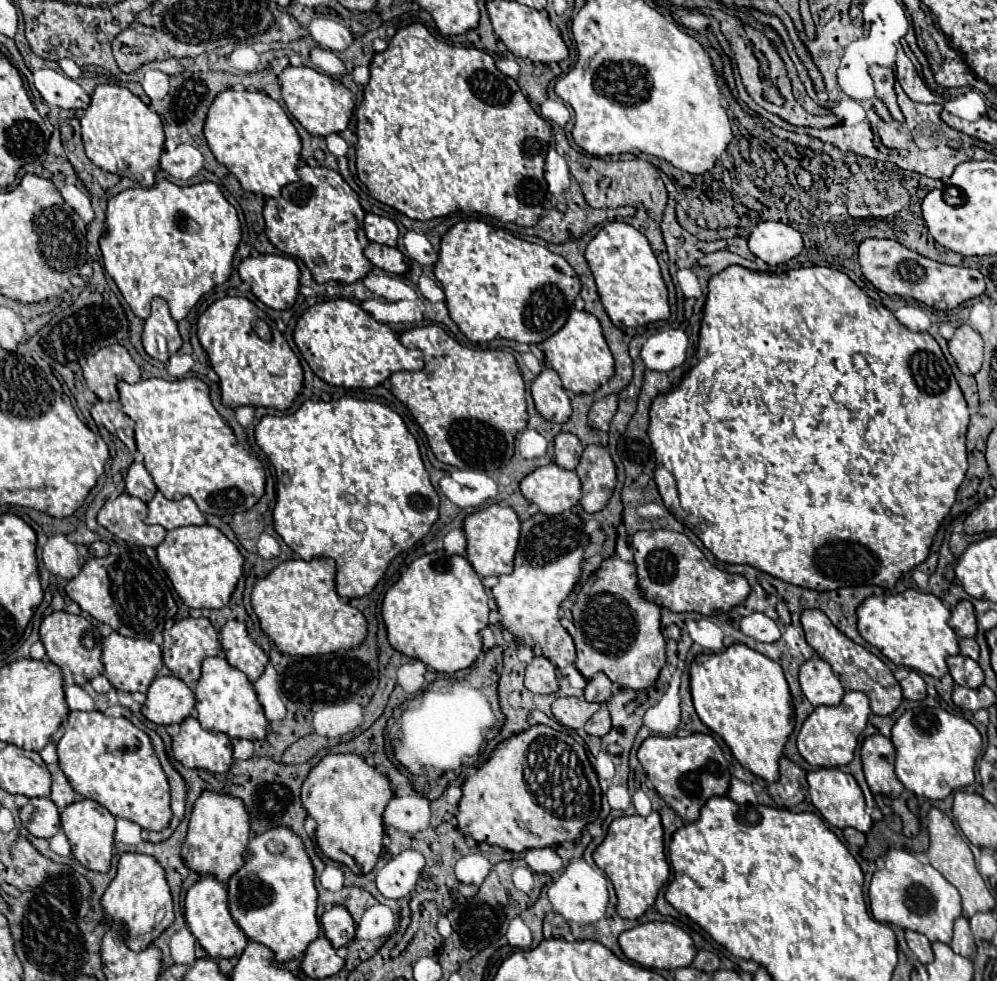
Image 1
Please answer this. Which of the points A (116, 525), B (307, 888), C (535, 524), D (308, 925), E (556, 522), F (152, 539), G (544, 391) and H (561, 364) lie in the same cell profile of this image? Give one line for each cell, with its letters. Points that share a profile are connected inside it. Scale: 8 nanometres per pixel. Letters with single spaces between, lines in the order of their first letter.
A F
B D
C E
G
H

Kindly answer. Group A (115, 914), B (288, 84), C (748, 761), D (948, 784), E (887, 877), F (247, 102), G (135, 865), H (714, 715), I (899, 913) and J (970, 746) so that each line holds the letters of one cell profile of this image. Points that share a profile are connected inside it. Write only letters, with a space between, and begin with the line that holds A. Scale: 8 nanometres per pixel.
A G
B
C H
D J
E I
F

